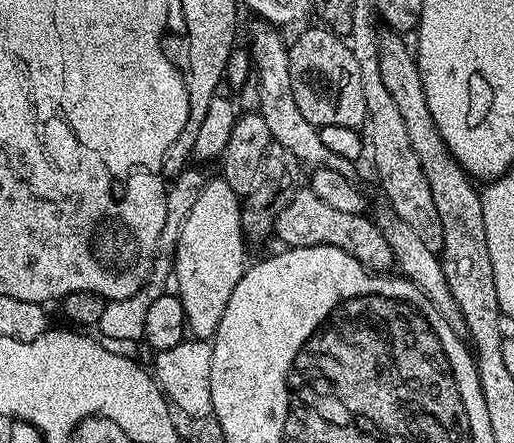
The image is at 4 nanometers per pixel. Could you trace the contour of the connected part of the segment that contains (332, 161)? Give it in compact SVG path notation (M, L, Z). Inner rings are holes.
M255 23L251 29L251 61L255 64L255 69L259 72L257 76L257 84L259 87L259 108L258 112L265 119L265 123L269 126L269 135L272 142L281 147L286 147L290 153L299 160L304 166L318 167L320 169L332 169L341 175L354 178L356 162L350 157L342 157L333 151L329 151L329 147L325 147L325 143L321 143L321 135L319 129L313 123L309 123L309 119L305 119L305 115L301 115L301 107L297 107L297 99L293 99L293 83L289 75L289 48L288 42L283 42L283 37L278 28L266 23Z

